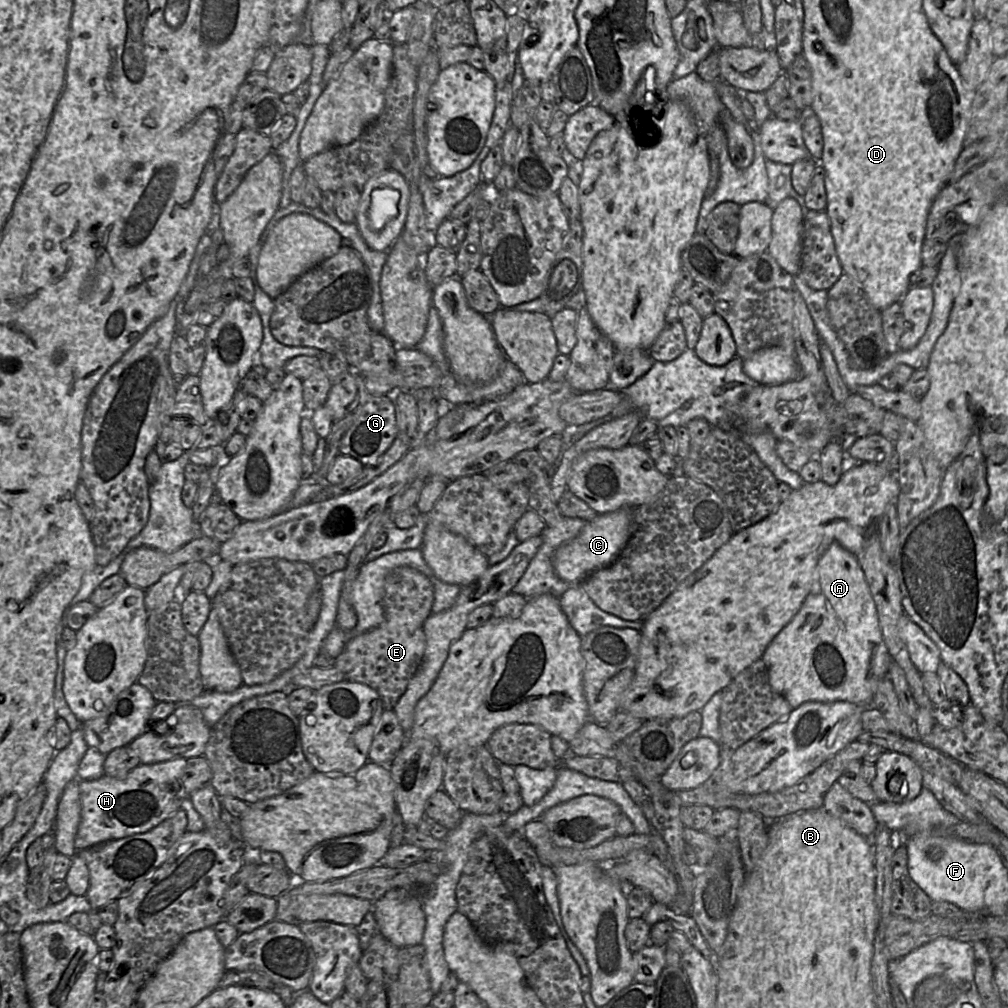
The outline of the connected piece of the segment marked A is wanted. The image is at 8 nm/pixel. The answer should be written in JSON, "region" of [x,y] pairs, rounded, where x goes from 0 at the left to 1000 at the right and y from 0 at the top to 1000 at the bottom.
{"region":[[[826,538],[819,545],[811,560],[808,583],[792,608],[764,637],[755,653],[766,685],[777,690],[787,703],[802,695],[840,695],[858,701],[866,700],[871,678],[881,669],[885,654],[876,635],[858,569],[848,550],[831,538]]]}

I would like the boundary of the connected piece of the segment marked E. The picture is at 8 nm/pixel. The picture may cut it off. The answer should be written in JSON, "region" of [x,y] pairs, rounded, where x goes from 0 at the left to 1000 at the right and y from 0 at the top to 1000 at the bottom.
{"region":[[[396,562],[384,569],[381,585],[381,615],[376,621],[347,634],[338,649],[332,654],[331,661],[342,670],[343,675],[362,679],[371,684],[378,691],[381,704],[390,704],[418,659],[423,642],[420,620],[428,609],[431,582],[427,574],[420,568],[405,562]]]}

